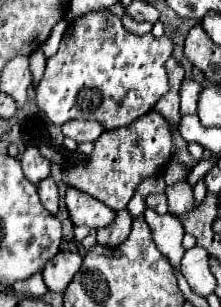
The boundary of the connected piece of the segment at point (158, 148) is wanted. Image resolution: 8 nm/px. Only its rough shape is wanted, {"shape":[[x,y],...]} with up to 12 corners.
{"shape":[[156,112],[106,130],[64,174],[114,210],[170,162]]}

